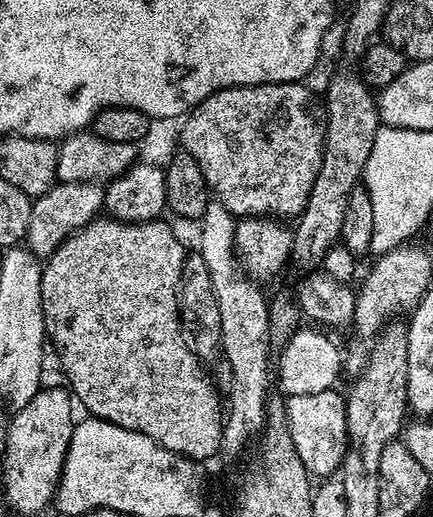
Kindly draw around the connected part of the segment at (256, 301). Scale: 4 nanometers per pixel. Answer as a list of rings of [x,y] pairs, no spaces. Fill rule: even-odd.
[[[215,201],[207,202],[205,213],[203,214],[199,225],[200,226],[200,254],[198,254],[199,260],[201,261],[201,264],[203,264],[207,271],[210,272],[210,275],[212,277],[212,282],[214,284],[214,291],[216,293],[216,296],[218,298],[218,309],[219,309],[219,325],[220,325],[220,332],[218,334],[218,342],[220,341],[222,345],[222,351],[228,361],[228,365],[230,367],[230,375],[232,377],[232,381],[228,381],[226,388],[228,391],[228,417],[226,421],[226,428],[225,428],[225,434],[224,434],[224,443],[222,450],[223,452],[228,455],[230,454],[231,457],[235,456],[236,454],[239,454],[241,452],[241,449],[243,448],[244,444],[250,437],[254,435],[255,428],[258,424],[258,419],[261,416],[261,394],[264,394],[264,381],[265,377],[267,377],[267,373],[264,373],[264,370],[266,368],[266,356],[265,351],[263,348],[263,333],[264,333],[264,327],[265,327],[265,320],[266,320],[266,301],[267,296],[262,293],[258,287],[254,285],[254,283],[250,282],[250,279],[246,278],[246,275],[240,271],[238,267],[238,263],[236,263],[236,259],[234,259],[234,254],[232,252],[232,238],[234,236],[234,227],[236,226],[237,220],[230,215],[228,211],[220,203],[217,203]]]

